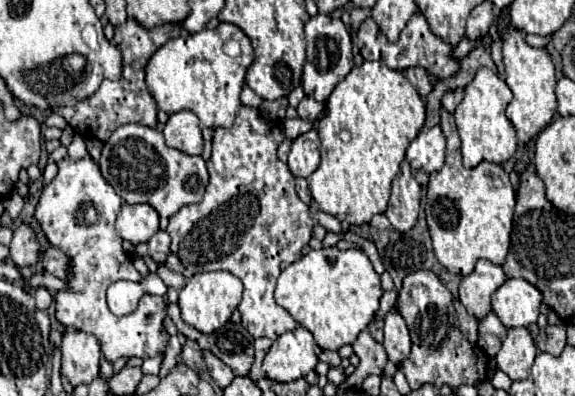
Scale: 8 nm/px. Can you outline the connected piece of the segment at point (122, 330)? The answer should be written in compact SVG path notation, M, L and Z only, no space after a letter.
M86 156L78 162L72 162L70 158L60 160L56 178L44 188L40 202L36 206L36 220L42 228L42 232L46 234L48 242L54 248L62 250L70 260L70 274L66 278L68 290L62 290L56 294L56 320L64 326L72 326L76 330L94 334L98 338L98 342L102 346L102 354L108 362L116 362L118 358L132 358L132 356L138 356L144 360L144 358L164 354L164 348L170 338L170 334L164 330L166 312L164 312L164 300L160 296L142 296L140 306L128 316L114 316L108 310L106 290L110 284L114 284L118 280L134 280L134 282L140 280L140 272L134 268L132 258L122 250L122 238L114 230L114 222L120 212L120 206L122 206L122 198L102 178L98 164L90 156Z

